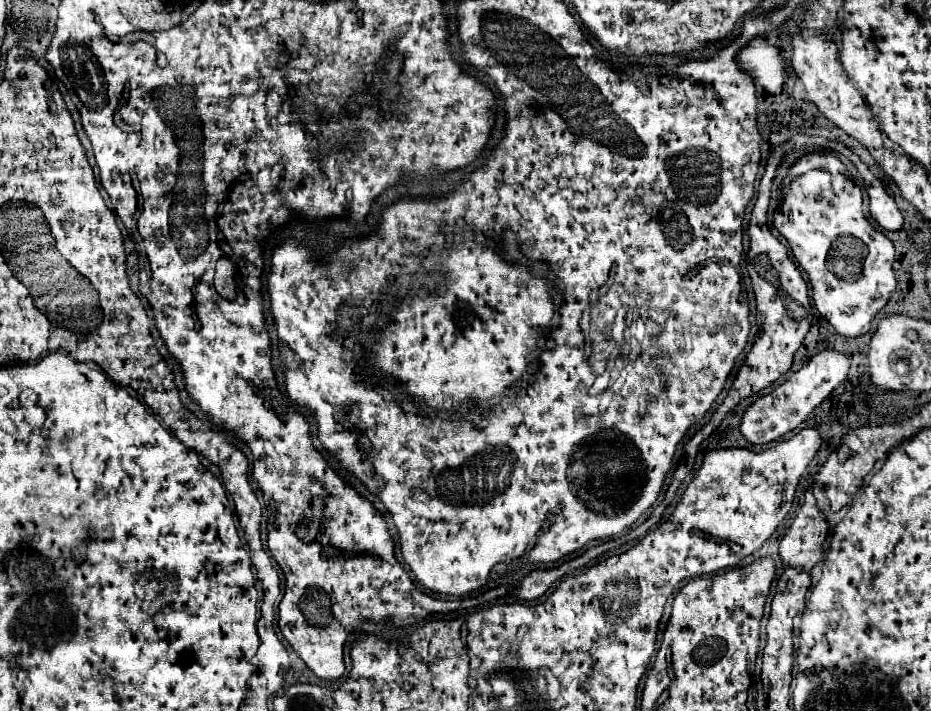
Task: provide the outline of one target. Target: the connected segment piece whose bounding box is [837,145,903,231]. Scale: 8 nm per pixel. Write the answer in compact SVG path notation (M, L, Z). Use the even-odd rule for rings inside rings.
M841 145L837 147L837 151L841 155L845 155L857 167L857 171L863 175L865 187L869 189L869 213L871 213L871 217L883 229L887 229L887 231L899 231L901 225L903 225L903 215L897 209L895 201L883 191L883 185L879 183L879 179L875 179L875 175L863 165L863 161L853 151L849 151L847 147L841 147Z

